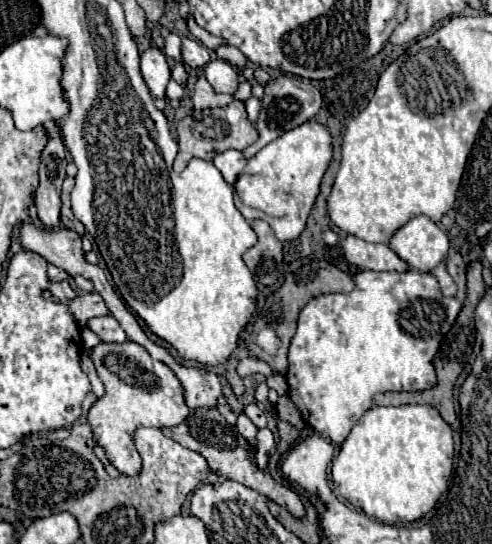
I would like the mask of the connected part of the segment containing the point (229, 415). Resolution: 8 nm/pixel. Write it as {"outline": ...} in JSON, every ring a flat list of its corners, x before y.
{"outline":[[222,394,218,400,216,400,216,408,218,408,218,412,230,422,230,424,234,424,236,422,236,414,232,412,232,408,230,408,230,404,228,404,228,398]]}

